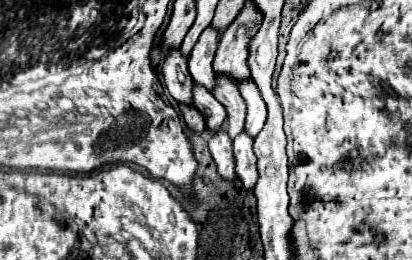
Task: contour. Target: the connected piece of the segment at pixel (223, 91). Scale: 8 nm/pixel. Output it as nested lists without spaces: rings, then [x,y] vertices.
[[[215,73],[215,89],[211,93],[225,105],[227,119],[229,119],[229,135],[231,139],[243,131],[245,125],[245,101],[237,89],[237,81],[231,81],[231,77],[223,77],[223,73]]]

